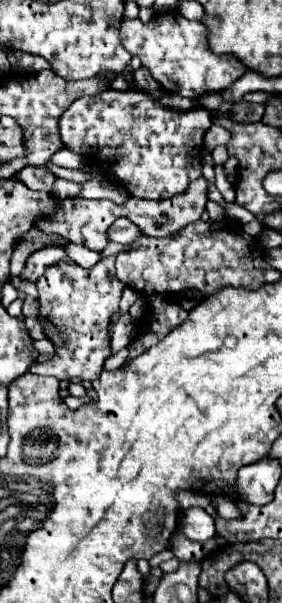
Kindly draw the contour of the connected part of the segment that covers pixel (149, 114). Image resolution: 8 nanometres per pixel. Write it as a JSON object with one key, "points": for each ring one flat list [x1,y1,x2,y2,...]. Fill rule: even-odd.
{"points":[[109,89,95,97,81,97,59,119,65,147,99,159,95,165,107,177,141,199,171,199,201,177,203,135,209,127,211,113,207,109,173,111,147,91,135,89]]}

